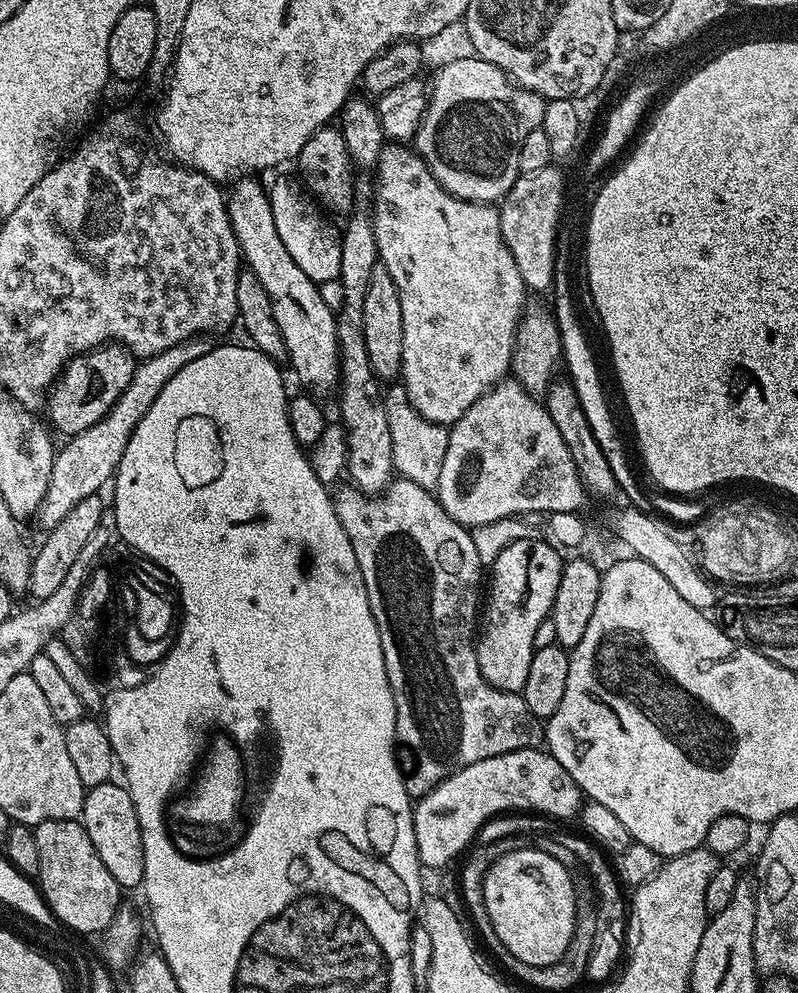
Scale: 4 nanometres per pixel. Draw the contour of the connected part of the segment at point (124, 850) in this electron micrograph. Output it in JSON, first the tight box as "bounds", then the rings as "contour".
{"bounds":[82,782,144,890],"contour":[[[109,782],[87,789],[82,823],[86,834],[90,834],[90,842],[94,842],[94,850],[98,850],[98,858],[102,858],[106,870],[114,874],[114,882],[118,882],[124,890],[139,889],[144,883],[144,851],[138,814],[127,787],[120,782]]]}

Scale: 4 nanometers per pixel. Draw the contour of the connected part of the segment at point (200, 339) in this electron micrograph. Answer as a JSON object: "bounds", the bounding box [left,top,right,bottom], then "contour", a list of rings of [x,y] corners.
{"bounds":[38,335,214,529],"contour":[[[207,335],[195,336],[193,340],[170,346],[170,350],[162,350],[162,354],[143,357],[137,363],[130,384],[126,386],[126,390],[122,390],[118,402],[114,402],[112,409],[101,420],[94,422],[94,426],[71,437],[65,443],[68,445],[56,452],[56,460],[50,470],[50,486],[46,486],[46,498],[40,504],[38,513],[41,529],[58,526],[58,522],[62,522],[62,518],[66,518],[66,514],[78,502],[82,502],[82,498],[97,495],[101,491],[99,488],[104,483],[107,485],[115,477],[116,468],[122,462],[122,454],[126,454],[126,442],[130,442],[146,410],[154,406],[154,398],[158,398],[162,386],[166,386],[166,382],[170,382],[170,378],[174,378],[174,374],[178,374],[182,366],[194,362],[194,358],[202,358],[202,354],[210,351],[214,344],[208,340],[211,339]]]}

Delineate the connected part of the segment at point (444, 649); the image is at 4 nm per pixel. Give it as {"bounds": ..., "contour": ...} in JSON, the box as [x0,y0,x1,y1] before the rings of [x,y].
{"bounds":[334,478,542,798],"contour":[[[403,478],[393,479],[387,489],[379,494],[361,492],[355,486],[347,486],[340,493],[335,493],[334,503],[338,522],[342,522],[342,530],[346,530],[346,538],[350,538],[350,546],[354,546],[354,558],[358,558],[358,570],[362,574],[362,582],[366,582],[366,594],[370,598],[370,610],[374,614],[374,622],[378,626],[378,634],[382,638],[382,654],[386,662],[386,674],[390,682],[390,690],[394,694],[396,707],[396,743],[398,745],[398,763],[404,774],[404,785],[409,796],[419,798],[433,788],[438,782],[445,780],[450,774],[470,766],[474,762],[482,762],[482,758],[494,758],[498,754],[506,754],[514,750],[531,748],[542,740],[542,724],[526,706],[523,695],[518,692],[503,692],[482,678],[482,670],[478,670],[476,657],[476,641],[478,639],[478,613],[482,608],[482,580],[477,547],[471,531],[463,524],[454,522],[450,514],[441,506],[440,501],[429,489],[416,482]]]}

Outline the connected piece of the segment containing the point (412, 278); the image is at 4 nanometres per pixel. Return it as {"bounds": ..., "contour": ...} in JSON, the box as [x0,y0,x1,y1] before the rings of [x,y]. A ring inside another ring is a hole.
{"bounds":[370,147,526,426],"contour":[[[385,147],[380,153],[380,163],[376,165],[374,175],[376,175],[376,201],[373,202],[372,208],[370,207],[370,215],[380,255],[379,263],[390,274],[390,278],[394,278],[394,286],[398,286],[402,302],[402,366],[400,367],[402,383],[410,403],[422,418],[432,423],[451,426],[458,422],[458,418],[462,418],[462,414],[466,414],[466,410],[470,410],[470,406],[474,406],[474,402],[478,402],[482,394],[489,392],[494,385],[499,384],[509,375],[512,351],[516,345],[516,331],[520,325],[520,318],[526,311],[524,279],[514,262],[514,254],[510,254],[502,238],[499,211],[492,204],[479,204],[450,195],[434,178],[424,159],[416,155],[411,147]]]}

